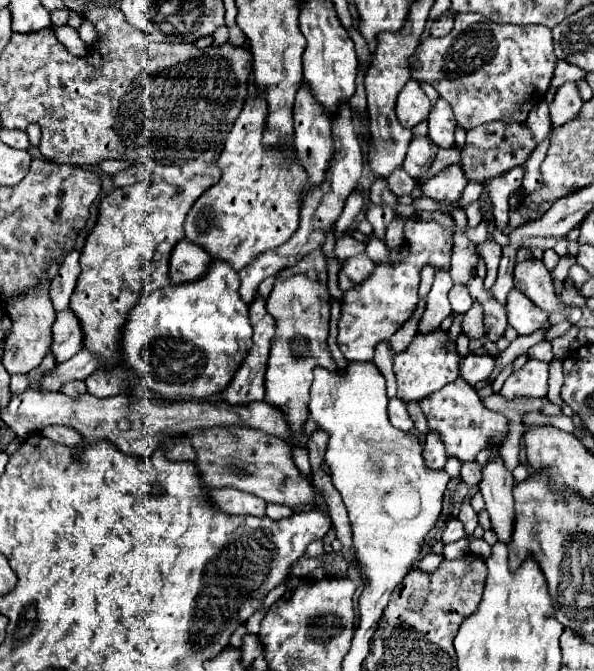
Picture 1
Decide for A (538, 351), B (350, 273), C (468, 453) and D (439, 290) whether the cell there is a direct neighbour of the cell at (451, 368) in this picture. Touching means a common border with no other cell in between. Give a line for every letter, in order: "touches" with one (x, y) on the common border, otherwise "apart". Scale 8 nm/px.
A: apart
B: apart
C: touches (438, 389)
D: touches (429, 330)

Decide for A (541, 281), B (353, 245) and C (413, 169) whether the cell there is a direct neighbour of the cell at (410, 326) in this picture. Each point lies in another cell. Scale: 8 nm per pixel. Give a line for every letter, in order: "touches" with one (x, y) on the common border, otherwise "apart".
A: apart
B: apart
C: apart

